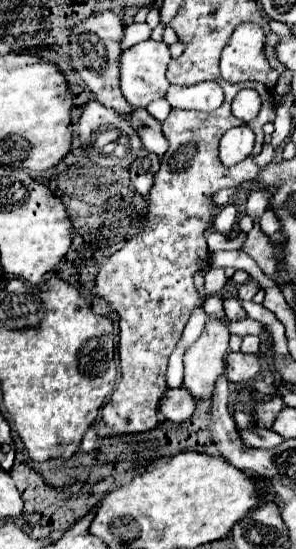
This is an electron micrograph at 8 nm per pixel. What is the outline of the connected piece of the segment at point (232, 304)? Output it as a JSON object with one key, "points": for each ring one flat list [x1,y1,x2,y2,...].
{"points":[[228,297,224,299,224,313,230,321,240,321,240,319,246,319,246,311,242,309,240,305,240,299,234,299,234,297]]}

